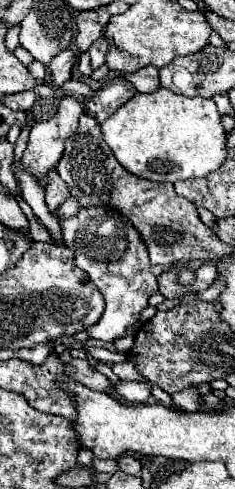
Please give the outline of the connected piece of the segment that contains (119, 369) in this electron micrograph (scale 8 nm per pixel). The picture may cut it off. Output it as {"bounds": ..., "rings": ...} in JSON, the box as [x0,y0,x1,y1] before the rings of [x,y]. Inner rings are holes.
{"bounds":[112,361,148,382],"rings":[[[126,361],[124,363],[117,363],[112,367],[112,371],[117,375],[122,381],[132,382],[132,381],[143,381],[148,382],[145,378],[136,372],[136,367],[131,361]]]}

